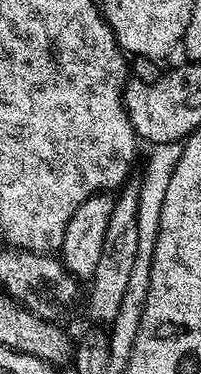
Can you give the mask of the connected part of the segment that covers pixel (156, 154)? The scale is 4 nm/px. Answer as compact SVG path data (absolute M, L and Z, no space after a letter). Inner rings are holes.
M179 142L158 143L151 145L150 154L144 166L144 176L139 179L138 198L138 245L130 282L128 296L119 309L119 313L112 323L114 334L112 336L115 347L128 350L133 347L135 331L139 329L140 318L143 316L144 302L147 300L148 282L151 280L151 263L154 260L156 234L159 232L160 211L164 204L165 191L168 190L168 181L172 178L172 173L176 170L176 163L182 157L182 145Z

